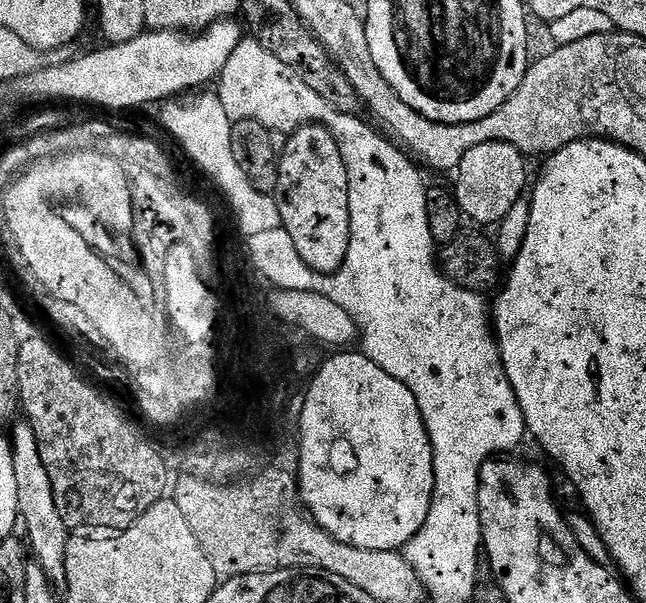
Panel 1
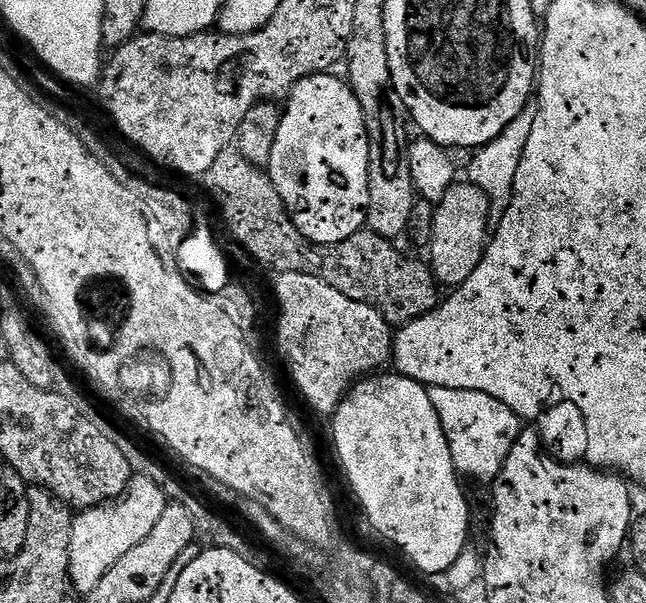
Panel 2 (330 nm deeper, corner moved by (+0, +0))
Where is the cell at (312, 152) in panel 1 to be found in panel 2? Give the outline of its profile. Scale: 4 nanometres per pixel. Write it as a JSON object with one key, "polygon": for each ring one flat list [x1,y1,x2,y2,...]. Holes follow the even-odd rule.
{"polygon":[[320,72,317,76,302,78,302,82,294,85,286,100,288,105,286,103,283,105,278,138,274,141,274,154,270,154,270,162,266,166,267,174,274,182,294,226,298,226,298,230,302,230,302,234,306,234,308,240,319,244,337,244,350,238,355,232,361,231,365,227,368,211,368,135,362,118,362,106,358,106,358,98,352,93,352,87,348,84,347,79,340,77,339,80,338,77,332,75,336,74]]}

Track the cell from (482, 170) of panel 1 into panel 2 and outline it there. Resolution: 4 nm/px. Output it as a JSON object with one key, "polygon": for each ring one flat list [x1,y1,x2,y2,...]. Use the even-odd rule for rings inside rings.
{"polygon":[[456,182,436,204,430,267,441,285,458,286,466,282,466,278,478,270,478,262,482,262,484,257,484,249,490,239,488,215,492,212,492,204,488,201,489,193,479,183,476,184]]}

